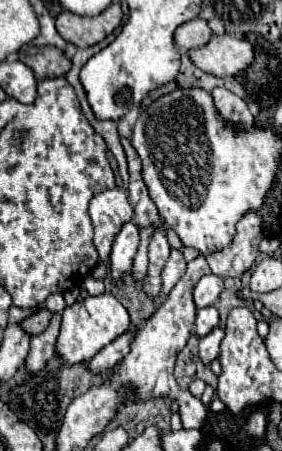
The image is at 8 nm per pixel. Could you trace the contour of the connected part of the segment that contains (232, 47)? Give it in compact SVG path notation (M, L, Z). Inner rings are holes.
M211 36L205 46L189 50L189 58L207 74L219 78L239 76L253 62L253 46L245 38Z

